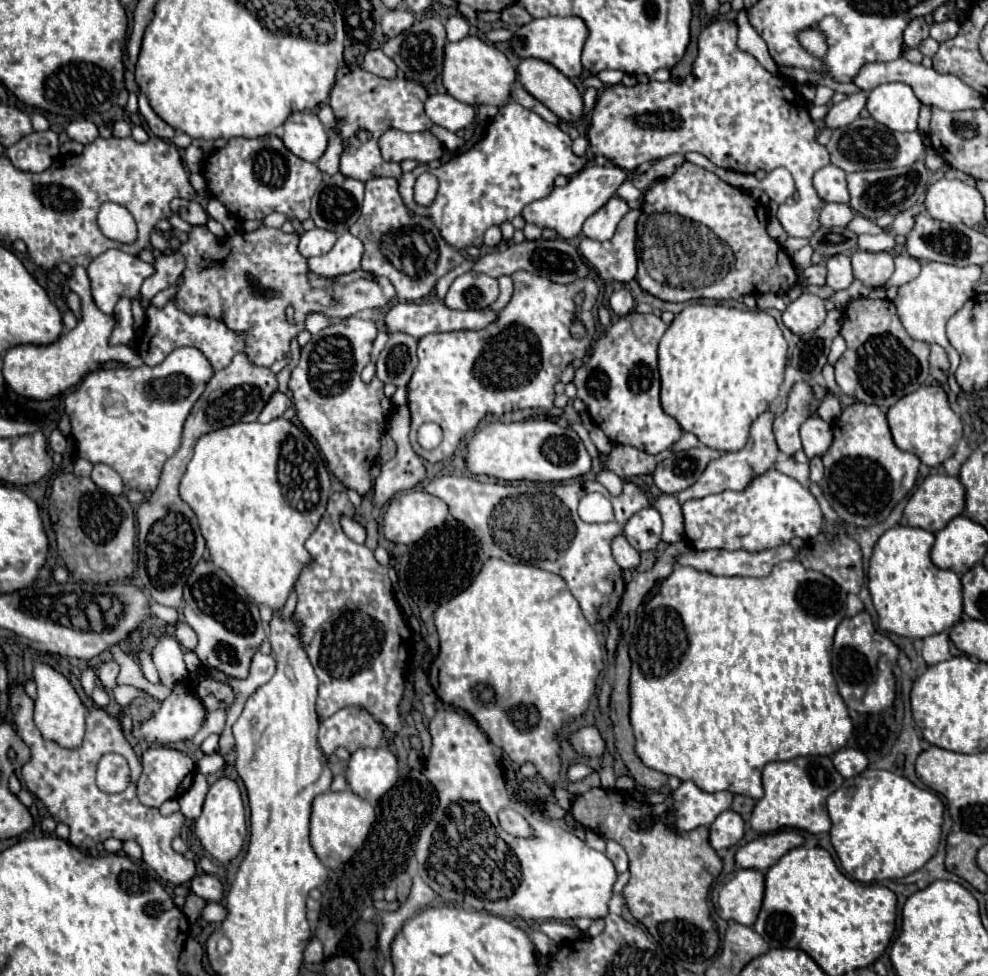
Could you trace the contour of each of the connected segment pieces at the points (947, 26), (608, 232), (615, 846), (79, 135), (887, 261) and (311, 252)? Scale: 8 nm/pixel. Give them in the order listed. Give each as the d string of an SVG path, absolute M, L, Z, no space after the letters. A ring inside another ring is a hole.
M953 19L931 25L931 37L933 37L935 41L939 41L939 43L943 43L943 41L947 41L947 39L953 39L953 37L957 35L957 31L959 31L959 23L953 21Z
M611 197L595 215L591 215L591 219L587 219L583 225L583 235L595 241L609 241L617 229L617 223L627 211L629 205L623 199Z
M607 841L607 853L605 855L611 859L611 863L615 865L617 873L625 873L627 871L627 853L619 843Z
M77 119L74 120L73 123L69 123L67 135L69 135L69 139L87 145L87 143L91 143L99 133L97 133L95 123L91 123L91 121L87 119Z
M857 251L851 255L855 279L867 287L881 287L889 281L893 273L893 255L891 253L869 253Z
M311 229L311 231L305 231L301 235L301 241L299 241L299 251L301 255L305 257L315 257L315 255L323 255L327 251L331 251L331 247L335 245L337 241L337 235L333 231L327 231L327 229Z

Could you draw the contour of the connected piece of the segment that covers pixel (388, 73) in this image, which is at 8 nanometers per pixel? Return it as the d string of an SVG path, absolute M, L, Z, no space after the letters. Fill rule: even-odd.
M371 49L365 53L365 61L363 61L363 69L371 71L379 77L395 77L397 75L397 65L391 57L387 57L381 49Z

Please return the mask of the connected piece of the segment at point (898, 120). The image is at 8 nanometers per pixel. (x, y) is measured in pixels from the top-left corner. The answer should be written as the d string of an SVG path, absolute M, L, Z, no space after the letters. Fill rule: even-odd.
M885 83L867 97L871 117L891 131L917 131L921 101L905 83Z

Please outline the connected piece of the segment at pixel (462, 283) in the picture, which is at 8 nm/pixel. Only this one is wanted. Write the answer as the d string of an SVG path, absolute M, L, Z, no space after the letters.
M469 271L451 283L449 293L445 295L445 305L449 309L483 309L491 305L497 295L497 279L485 273Z

